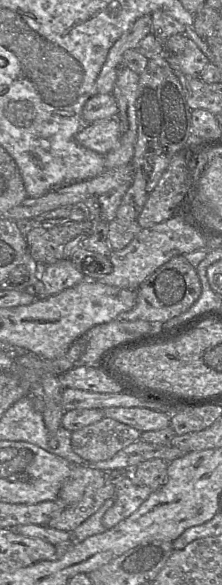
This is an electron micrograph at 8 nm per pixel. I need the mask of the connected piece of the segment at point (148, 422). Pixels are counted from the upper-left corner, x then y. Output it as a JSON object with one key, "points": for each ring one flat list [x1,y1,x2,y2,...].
{"points":[[109,407,103,409,104,417,129,425,140,433,170,426,170,414,143,407]]}

